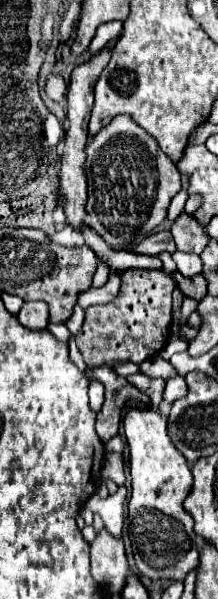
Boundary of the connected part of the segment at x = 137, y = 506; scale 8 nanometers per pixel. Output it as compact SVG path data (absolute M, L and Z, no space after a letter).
M131 408L125 414L123 420L125 426L125 438L129 448L129 472L131 472L131 500L127 504L127 516L129 516L129 538L133 542L133 554L135 564L141 570L141 574L153 578L153 580L183 580L185 574L199 564L199 552L197 552L197 536L193 532L193 518L183 510L183 500L187 498L193 476L189 470L187 460L183 454L173 446L169 434L167 434L167 418L153 412L151 408Z

